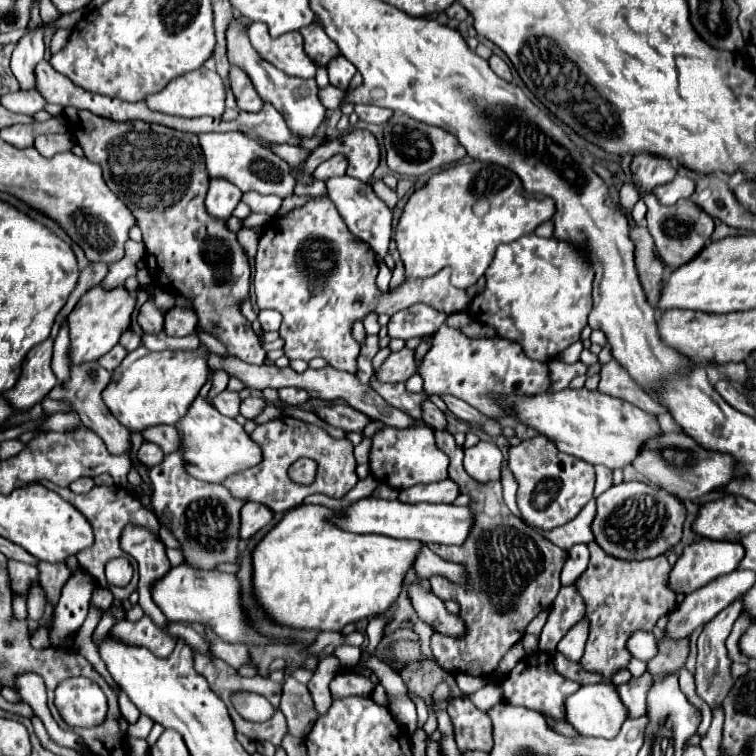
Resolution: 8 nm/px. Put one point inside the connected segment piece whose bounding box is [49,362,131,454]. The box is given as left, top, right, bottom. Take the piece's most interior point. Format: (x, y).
(83, 390)

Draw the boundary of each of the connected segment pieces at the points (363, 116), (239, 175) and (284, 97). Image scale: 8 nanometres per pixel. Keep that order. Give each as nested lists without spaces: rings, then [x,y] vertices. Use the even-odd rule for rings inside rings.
[[[357,104],[355,106],[355,114],[359,116],[359,120],[369,122],[369,124],[385,124],[391,116],[391,110],[387,108],[379,108],[379,106],[363,106]]]
[[[225,132],[225,134],[199,134],[199,144],[203,148],[205,164],[209,178],[221,178],[231,184],[235,184],[241,192],[259,192],[259,194],[275,194],[281,198],[287,198],[293,194],[295,178],[291,176],[289,164],[275,156],[269,148],[261,146],[259,142],[251,140],[249,136],[243,136],[239,132]]]
[[[235,14],[233,20],[229,22],[227,32],[225,32],[225,40],[227,40],[227,58],[229,58],[229,64],[241,68],[241,70],[249,76],[249,80],[253,82],[257,94],[259,94],[265,102],[273,104],[273,106],[277,108],[277,112],[283,114],[287,128],[289,128],[295,136],[301,136],[303,140],[313,138],[315,132],[319,130],[323,118],[325,118],[325,106],[323,106],[323,104],[319,102],[319,98],[317,98],[319,88],[317,88],[315,80],[313,80],[313,78],[311,78],[311,80],[291,78],[291,76],[283,74],[281,70],[277,70],[275,66],[271,66],[269,62],[261,60],[261,58],[257,56],[257,52],[253,50],[249,38],[247,38],[245,24],[241,22],[241,16],[239,16],[239,14]]]

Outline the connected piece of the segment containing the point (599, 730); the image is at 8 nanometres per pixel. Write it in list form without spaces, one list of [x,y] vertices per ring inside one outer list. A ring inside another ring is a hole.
[[[615,684],[581,686],[579,692],[567,696],[565,700],[565,722],[569,722],[581,736],[613,738],[621,730],[621,724],[625,718],[627,718],[627,710],[623,702],[619,700]]]

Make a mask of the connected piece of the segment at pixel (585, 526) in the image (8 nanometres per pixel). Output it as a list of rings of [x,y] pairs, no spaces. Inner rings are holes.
[[[595,498],[577,514],[577,518],[561,528],[543,532],[539,528],[535,528],[535,532],[545,534],[545,538],[549,538],[553,544],[557,544],[563,550],[569,550],[573,544],[581,544],[581,542],[591,542],[593,540],[593,532],[591,532],[591,522],[595,516]]]

